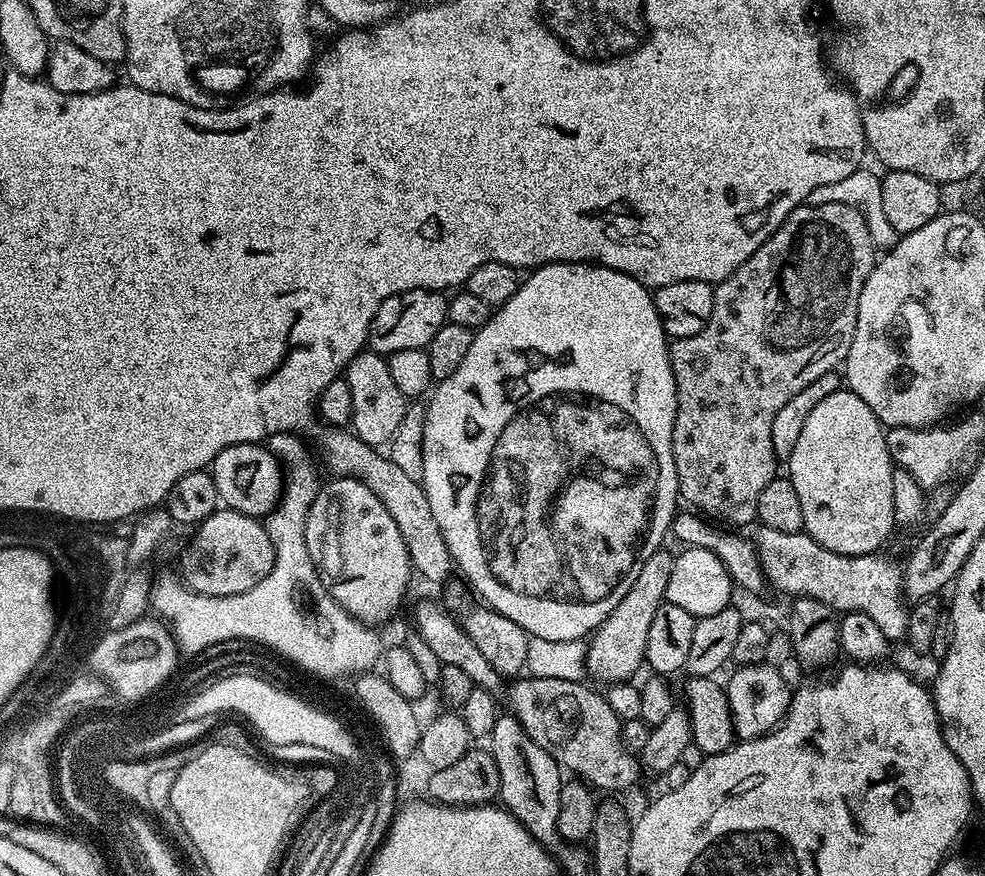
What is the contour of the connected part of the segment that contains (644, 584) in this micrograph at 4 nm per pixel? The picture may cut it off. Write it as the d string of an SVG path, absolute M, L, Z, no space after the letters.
M666 548L655 551L642 566L634 586L622 598L622 602L593 632L585 653L585 669L590 676L602 680L604 684L623 683L632 678L640 664L643 665L650 624L658 612L658 606L665 601L666 585L670 582L674 560L675 555Z

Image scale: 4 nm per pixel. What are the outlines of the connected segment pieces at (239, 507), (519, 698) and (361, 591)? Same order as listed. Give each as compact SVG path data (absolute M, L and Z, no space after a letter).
M263 443L239 444L222 449L212 459L210 471L214 478L214 486L218 486L221 501L247 516L267 517L280 501L286 479L285 469L279 459Z
M522 676L515 679L508 692L509 711L523 726L526 734L565 771L572 771L579 779L597 791L622 792L634 785L642 766L639 759L625 746L622 740L622 722L610 709L607 699L586 687L581 681L568 679L538 678Z
M338 476L321 483L320 492L308 508L306 550L320 575L322 586L356 620L381 626L396 612L414 577L406 542L386 506L360 480Z

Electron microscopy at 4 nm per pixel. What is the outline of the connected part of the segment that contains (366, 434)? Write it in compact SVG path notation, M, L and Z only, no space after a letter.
M371 350L362 351L348 363L346 379L354 401L351 431L367 444L387 445L395 438L395 432L402 425L403 415L410 403L409 397L404 396L402 390L398 390L394 378L390 375L387 359Z

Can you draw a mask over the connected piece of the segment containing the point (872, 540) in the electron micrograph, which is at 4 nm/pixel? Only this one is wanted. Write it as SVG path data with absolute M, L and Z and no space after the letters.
M838 390L814 410L802 426L802 435L794 445L794 454L786 461L787 479L792 481L794 491L798 493L798 502L802 502L803 531L813 536L826 550L834 550L843 556L861 556L876 554L888 540L892 528L897 527L894 518L894 478L892 477L892 455L886 446L886 428L879 418L855 396L851 390Z

